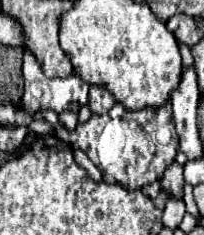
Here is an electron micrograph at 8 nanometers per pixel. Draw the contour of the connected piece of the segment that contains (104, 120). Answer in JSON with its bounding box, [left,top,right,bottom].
[33,101,179,189]

